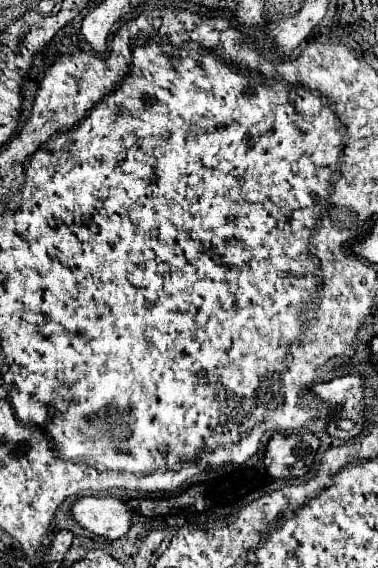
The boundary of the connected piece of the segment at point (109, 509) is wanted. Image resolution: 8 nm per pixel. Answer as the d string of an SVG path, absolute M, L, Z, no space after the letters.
M90 496L74 502L72 516L82 528L108 540L116 540L130 530L136 510L128 508L128 500L116 496Z

